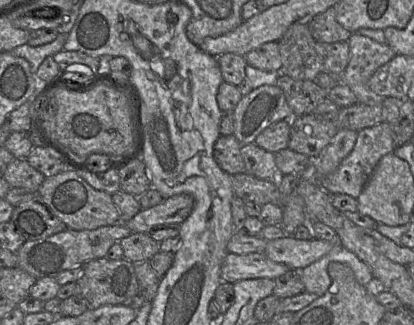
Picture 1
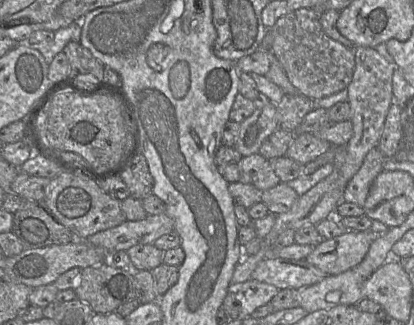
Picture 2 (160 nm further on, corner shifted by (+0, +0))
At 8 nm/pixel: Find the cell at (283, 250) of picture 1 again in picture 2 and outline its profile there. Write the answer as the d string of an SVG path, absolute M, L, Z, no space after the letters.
M370 230L344 231L314 246L305 260L327 275L338 275L363 261L374 238Z

